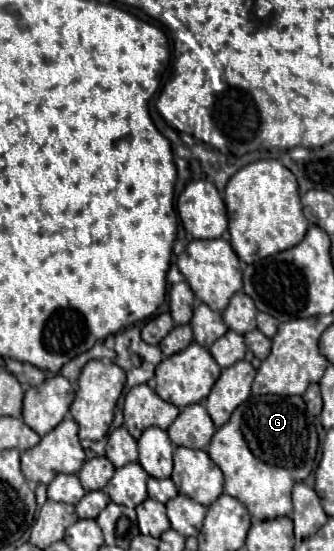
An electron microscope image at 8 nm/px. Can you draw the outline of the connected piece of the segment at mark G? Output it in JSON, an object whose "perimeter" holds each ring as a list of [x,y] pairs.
{"perimeter":[[[250,396],[242,402],[230,416],[230,420],[214,434],[208,456],[224,474],[224,492],[238,498],[246,504],[248,512],[258,520],[268,520],[276,516],[288,516],[292,512],[292,486],[304,480],[312,468],[318,448],[318,434],[316,428],[306,418],[306,404],[302,396]]]}

